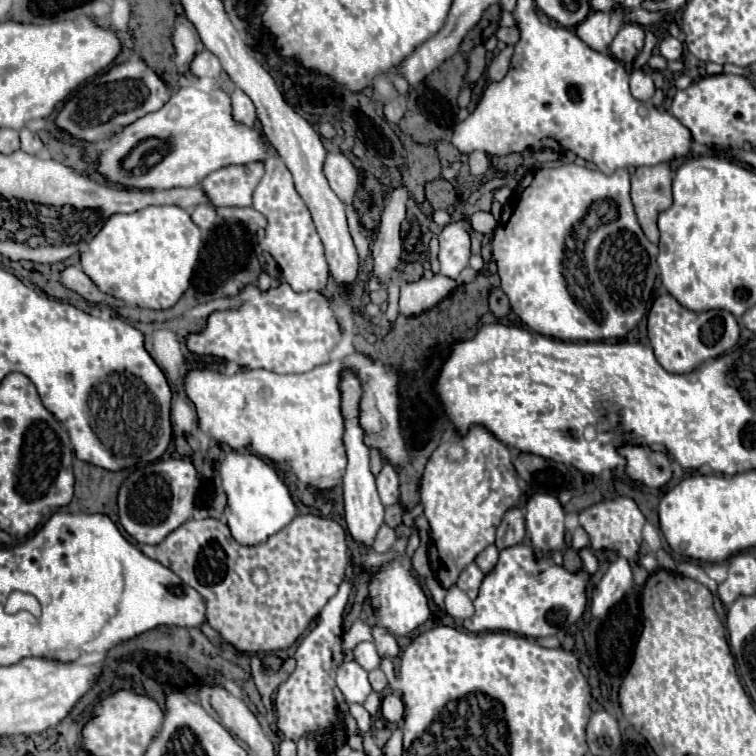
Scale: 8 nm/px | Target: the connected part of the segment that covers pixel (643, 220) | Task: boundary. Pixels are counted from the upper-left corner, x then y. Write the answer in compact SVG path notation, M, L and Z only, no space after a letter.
M668 164L654 168L636 168L632 176L632 204L638 214L638 222L650 242L658 242L656 218L662 208L672 204L672 172Z

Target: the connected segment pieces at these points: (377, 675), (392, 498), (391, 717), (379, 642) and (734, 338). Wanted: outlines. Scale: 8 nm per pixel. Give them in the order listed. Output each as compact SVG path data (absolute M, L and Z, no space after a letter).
M380 668L369 672L368 677L370 684L372 684L372 688L376 692L382 692L388 685L387 678Z
M384 464L382 472L376 478L376 488L378 488L380 502L384 506L392 506L398 502L398 498L400 498L400 494L398 494L398 472L394 466Z
M386 694L382 700L382 716L390 724L400 724L404 718L404 702L396 694Z
M372 626L372 638L380 654L390 654L390 656L398 654L400 648L396 644L396 638L392 634L386 634L386 630L382 630L380 626Z
M662 294L654 300L648 312L648 338L664 370L672 374L688 374L690 370L696 370L696 366L700 366L704 360L716 358L734 348L740 338L740 326L736 318L726 310L692 312L680 306L678 300L670 294Z

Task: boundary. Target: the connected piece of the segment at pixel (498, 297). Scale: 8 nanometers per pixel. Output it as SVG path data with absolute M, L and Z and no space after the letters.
M500 288L492 290L492 294L490 294L490 310L492 310L492 314L498 316L498 318L504 318L504 316L508 316L508 314L512 312L512 310L510 310L510 302L508 302L508 298L502 294Z

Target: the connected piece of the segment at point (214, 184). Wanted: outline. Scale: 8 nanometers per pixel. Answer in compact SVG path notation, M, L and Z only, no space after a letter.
M250 162L250 166L224 166L222 170L208 174L202 188L214 206L250 206L252 192L262 174L262 162Z

